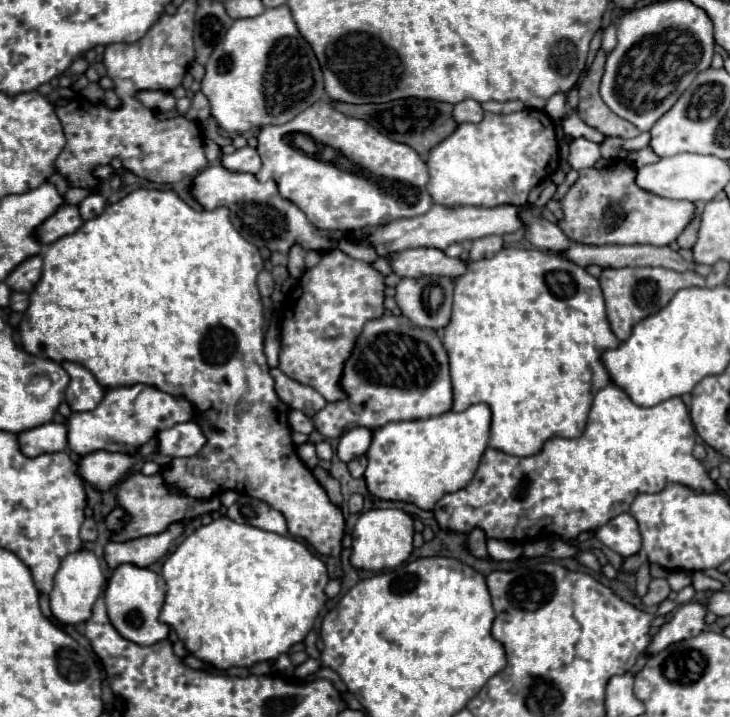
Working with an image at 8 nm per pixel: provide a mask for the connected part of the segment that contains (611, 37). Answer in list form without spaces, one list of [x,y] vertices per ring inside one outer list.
[[[610,24],[606,30],[604,30],[604,36],[602,36],[602,50],[606,54],[610,54],[616,46],[616,26]]]

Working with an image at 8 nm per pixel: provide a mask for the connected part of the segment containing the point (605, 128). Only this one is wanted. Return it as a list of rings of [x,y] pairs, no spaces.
[[[600,50],[590,66],[588,76],[584,78],[584,82],[580,84],[578,90],[578,116],[592,128],[600,130],[606,136],[618,136],[618,138],[636,138],[640,134],[640,130],[622,120],[620,116],[616,116],[600,98],[598,94],[598,86],[604,74],[604,62],[606,62],[606,54]]]

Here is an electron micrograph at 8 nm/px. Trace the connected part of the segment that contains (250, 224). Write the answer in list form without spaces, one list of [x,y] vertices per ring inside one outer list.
[[[220,164],[208,166],[204,172],[200,172],[194,178],[192,194],[206,210],[216,210],[220,206],[230,208],[230,220],[234,228],[254,246],[258,248],[264,246],[270,252],[288,254],[288,250],[296,244],[302,246],[304,250],[326,252],[326,250],[334,250],[342,238],[348,238],[348,232],[322,230],[322,228],[316,228],[312,222],[308,222],[306,214],[296,204],[280,196],[274,180],[268,180],[264,184],[264,182],[258,182],[254,174],[230,172]]]

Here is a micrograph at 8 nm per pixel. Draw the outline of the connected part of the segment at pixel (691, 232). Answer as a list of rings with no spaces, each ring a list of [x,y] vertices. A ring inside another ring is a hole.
[[[696,216],[696,218],[686,226],[686,230],[678,236],[678,246],[692,250],[692,246],[696,244],[696,238],[698,238],[698,228],[700,228],[700,218]]]

